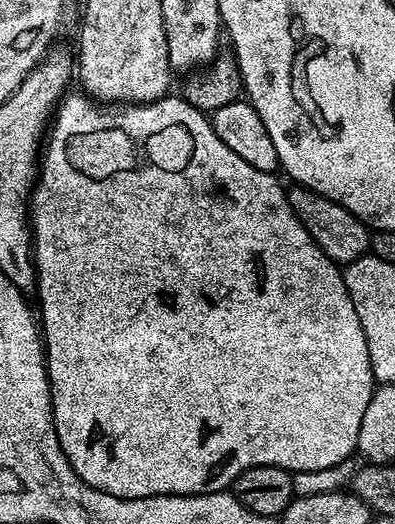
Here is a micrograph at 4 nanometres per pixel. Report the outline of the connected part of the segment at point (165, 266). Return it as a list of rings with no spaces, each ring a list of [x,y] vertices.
[[[71,92],[71,93],[68,93],[68,94],[67,94],[67,95],[66,95],[66,97],[64,97],[64,98],[63,98],[63,99],[62,99],[62,101],[60,101],[60,103],[59,103],[59,105],[58,105],[58,107],[57,107],[57,109],[56,109],[56,111],[55,111],[55,113],[54,113],[54,115],[53,115],[53,121],[52,121],[52,122],[51,122],[51,123],[50,123],[50,126],[49,126],[49,137],[48,137],[48,138],[47,138],[47,139],[46,139],[46,142],[45,142],[45,149],[44,149],[44,150],[43,150],[43,151],[42,151],[42,154],[41,154],[41,165],[40,165],[40,167],[39,167],[39,172],[38,172],[38,175],[37,175],[37,181],[36,181],[36,183],[35,183],[35,188],[34,188],[34,190],[32,190],[32,191],[31,191],[31,196],[30,196],[30,199],[29,199],[29,221],[30,221],[30,223],[31,223],[31,225],[32,225],[32,227],[33,227],[33,230],[34,230],[34,234],[33,234],[33,253],[34,253],[34,255],[35,255],[35,280],[36,280],[36,283],[37,283],[37,295],[38,295],[38,294],[39,294],[39,306],[38,306],[38,302],[37,302],[37,314],[38,314],[38,317],[39,317],[39,318],[40,318],[40,319],[41,319],[41,337],[42,337],[42,340],[43,340],[43,344],[44,344],[44,347],[45,347],[45,350],[46,350],[46,354],[45,354],[45,357],[46,357],[46,360],[47,360],[47,378],[48,378],[48,380],[49,380],[49,381],[51,381],[51,415],[50,415],[50,417],[51,417],[51,418],[52,418],[52,419],[53,419],[53,433],[54,433],[54,435],[55,435],[55,440],[56,440],[56,441],[57,441],[57,442],[59,442],[59,443],[60,443],[60,444],[61,444],[61,448],[62,448],[62,449],[63,449],[63,451],[64,451],[64,452],[65,452],[65,456],[66,456],[66,458],[67,458],[67,459],[68,459],[68,460],[69,460],[69,464],[70,464],[70,465],[71,465],[71,466],[72,466],[72,468],[73,468],[73,469],[74,469],[74,470],[75,470],[75,471],[76,471],[76,472],[77,472],[77,476],[78,476],[78,477],[79,477],[79,481],[80,481],[80,482],[84,482],[84,483],[85,483],[85,484],[89,484],[89,485],[90,485],[90,486],[92,486],[92,487],[93,487],[93,488],[97,488],[97,489],[98,489],[98,490],[100,490],[100,491],[101,491],[101,492],[105,492],[105,493],[106,493],[106,494],[108,494],[108,495],[109,495],[109,496],[117,496],[117,497],[118,497],[118,498],[129,498],[129,497],[133,497],[133,498],[142,498],[142,497],[145,497],[145,498],[148,498],[148,497],[149,497],[149,496],[169,496],[169,495],[170,495],[170,494],[176,494],[176,495],[177,495],[177,496],[185,496],[185,495],[186,495],[186,494],[218,494],[218,493],[220,493],[220,492],[223,492],[223,491],[226,491],[226,490],[227,490],[227,489],[228,489],[228,487],[230,487],[230,486],[231,486],[231,485],[232,485],[232,484],[233,484],[233,483],[235,483],[235,482],[236,482],[236,480],[237,480],[237,479],[239,479],[239,477],[240,477],[240,476],[241,476],[241,472],[245,472],[245,471],[246,471],[246,470],[248,470],[248,469],[249,469],[249,468],[257,468],[257,467],[258,467],[258,466],[276,466],[276,467],[277,467],[277,468],[281,468],[281,469],[282,469],[282,470],[290,470],[290,471],[292,471],[292,472],[294,472],[294,473],[295,473],[295,474],[300,474],[300,473],[301,473],[301,472],[317,472],[317,471],[318,471],[318,470],[320,470],[320,469],[321,469],[321,468],[333,468],[333,467],[334,467],[334,466],[335,466],[335,463],[336,463],[336,462],[346,462],[346,461],[348,461],[348,459],[350,459],[350,458],[351,458],[351,457],[352,457],[352,456],[351,456],[351,455],[350,455],[350,454],[352,454],[352,455],[354,455],[354,454],[355,454],[355,453],[356,453],[356,446],[357,446],[357,444],[358,444],[358,433],[359,433],[359,431],[360,431],[360,427],[361,427],[361,420],[363,420],[363,419],[364,419],[364,415],[365,415],[365,410],[366,410],[366,408],[367,408],[367,407],[369,407],[369,402],[370,402],[370,398],[371,398],[371,395],[372,395],[372,394],[373,394],[373,393],[374,393],[374,391],[375,391],[375,390],[376,390],[376,387],[377,387],[377,383],[376,383],[376,381],[375,381],[375,377],[374,377],[374,376],[373,376],[373,372],[372,372],[372,371],[371,371],[371,365],[370,365],[370,364],[369,364],[369,344],[365,344],[365,332],[361,332],[361,320],[357,320],[357,308],[353,308],[353,300],[349,300],[349,292],[348,292],[348,291],[347,291],[347,289],[346,289],[346,288],[345,288],[345,280],[344,280],[344,279],[343,279],[343,271],[342,271],[342,269],[340,269],[340,267],[339,267],[339,266],[338,266],[338,265],[337,265],[337,263],[336,263],[336,262],[334,262],[334,261],[333,261],[333,260],[329,260],[329,256],[325,256],[325,252],[321,252],[321,248],[320,248],[320,247],[319,247],[319,246],[318,246],[318,244],[317,244],[317,243],[315,243],[315,241],[314,241],[314,240],[313,240],[313,236],[309,236],[309,232],[308,232],[308,231],[307,231],[307,229],[306,229],[306,228],[305,228],[305,224],[301,224],[301,220],[297,220],[297,216],[296,216],[296,215],[295,215],[295,213],[294,213],[294,212],[293,212],[293,208],[292,208],[292,207],[291,207],[291,205],[290,205],[290,204],[289,204],[289,200],[288,200],[288,199],[287,199],[287,190],[286,190],[286,189],[285,189],[285,186],[282,186],[282,184],[281,184],[281,183],[279,183],[279,182],[278,182],[278,180],[277,180],[277,179],[278,179],[278,177],[276,177],[276,175],[275,175],[275,174],[266,174],[266,173],[265,173],[265,172],[261,172],[261,171],[260,171],[260,170],[258,170],[258,169],[257,169],[257,168],[253,168],[253,167],[252,167],[252,166],[250,166],[250,165],[249,165],[249,164],[245,164],[245,160],[241,160],[241,156],[237,156],[237,152],[233,152],[233,148],[229,148],[229,144],[225,144],[225,140],[221,140],[221,136],[217,136],[217,132],[216,132],[216,131],[215,131],[215,130],[214,130],[214,129],[213,129],[213,127],[211,127],[211,120],[210,120],[210,117],[208,117],[208,115],[207,115],[207,114],[206,114],[206,113],[204,113],[204,111],[202,111],[202,110],[198,110],[198,108],[196,108],[196,106],[191,106],[191,105],[190,105],[190,104],[188,104],[188,103],[187,103],[187,102],[186,102],[186,100],[184,100],[184,98],[182,98],[182,97],[181,97],[181,96],[175,96],[175,98],[171,98],[171,97],[172,97],[172,96],[164,96],[164,97],[161,97],[161,98],[158,98],[158,99],[157,99],[157,101],[156,101],[156,102],[148,102],[148,103],[146,103],[146,104],[127,104],[127,105],[124,105],[124,106],[123,106],[123,107],[122,107],[122,108],[108,108],[108,107],[107,107],[107,106],[106,106],[106,105],[103,105],[103,104],[100,104],[100,103],[99,103],[99,102],[98,102],[98,101],[95,101],[95,100],[92,100],[92,99],[91,99],[91,98],[90,98],[90,97],[88,97],[88,95],[87,95],[87,94],[86,94],[86,93],[83,93],[83,92],[78,92],[78,93],[79,93],[79,94],[74,94],[74,92]]]

